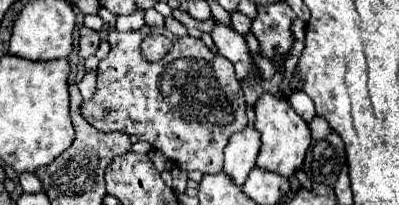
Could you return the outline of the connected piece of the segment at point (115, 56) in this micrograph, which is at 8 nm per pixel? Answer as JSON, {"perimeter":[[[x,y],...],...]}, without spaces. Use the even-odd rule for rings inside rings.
{"perimeter":[[[143,26],[133,32],[109,30],[109,54],[97,68],[97,92],[91,100],[83,100],[81,116],[101,132],[121,130],[147,140],[161,150],[181,170],[199,170],[217,174],[223,170],[223,150],[231,134],[247,126],[245,98],[233,64],[213,54],[201,40],[191,36],[179,38],[165,26]],[[149,34],[163,34],[173,42],[173,50],[165,60],[145,62],[139,46]]]}

